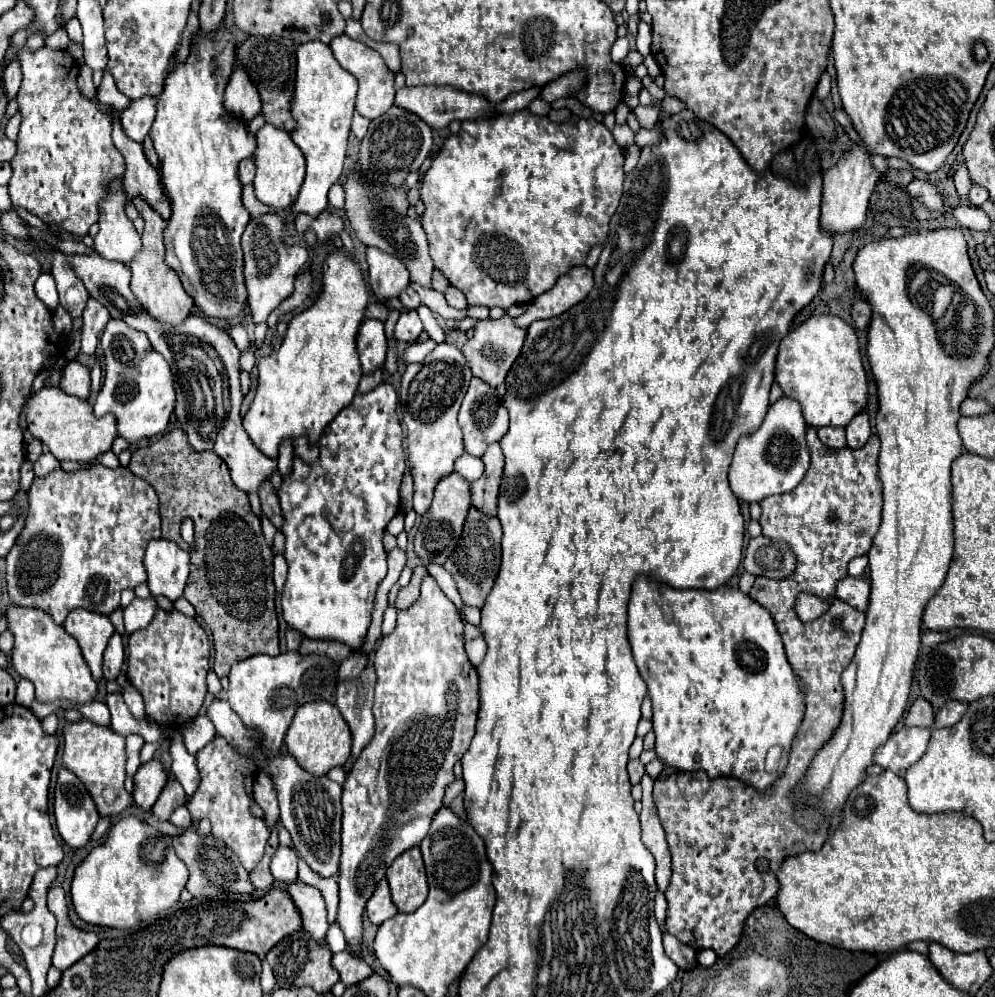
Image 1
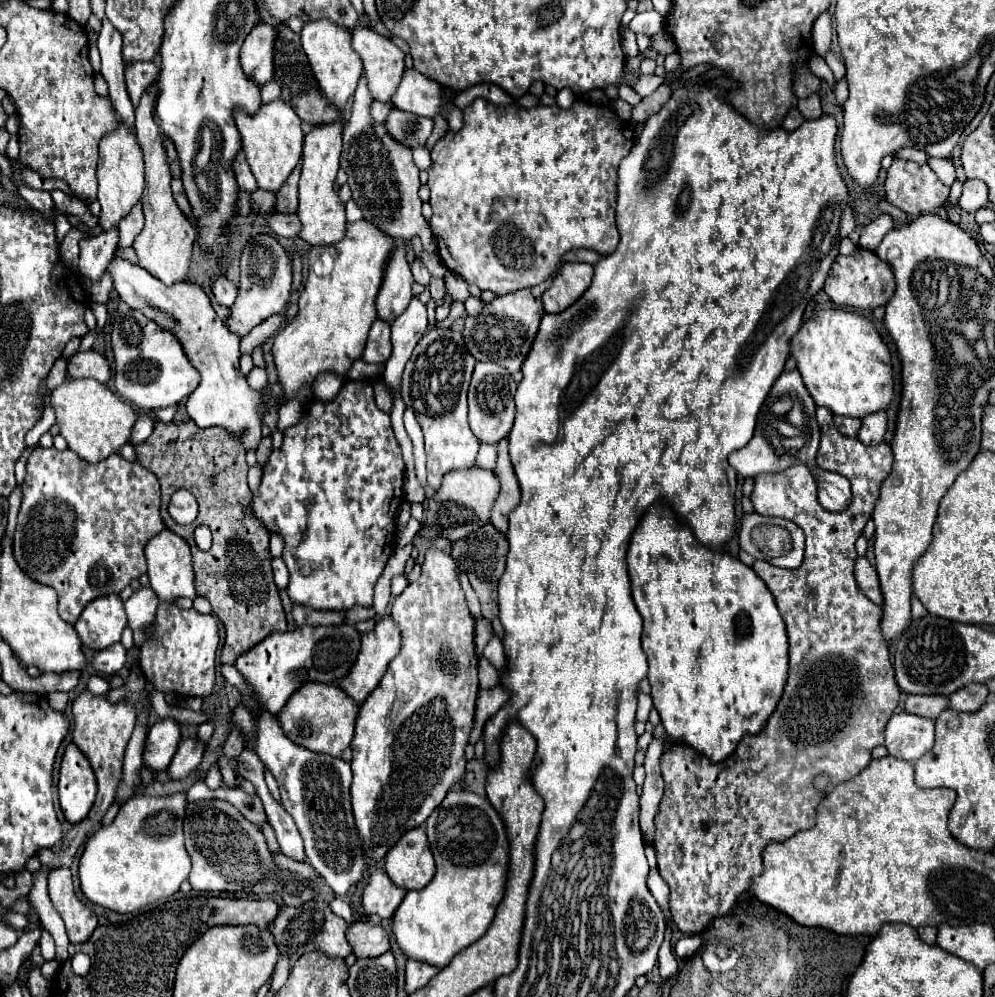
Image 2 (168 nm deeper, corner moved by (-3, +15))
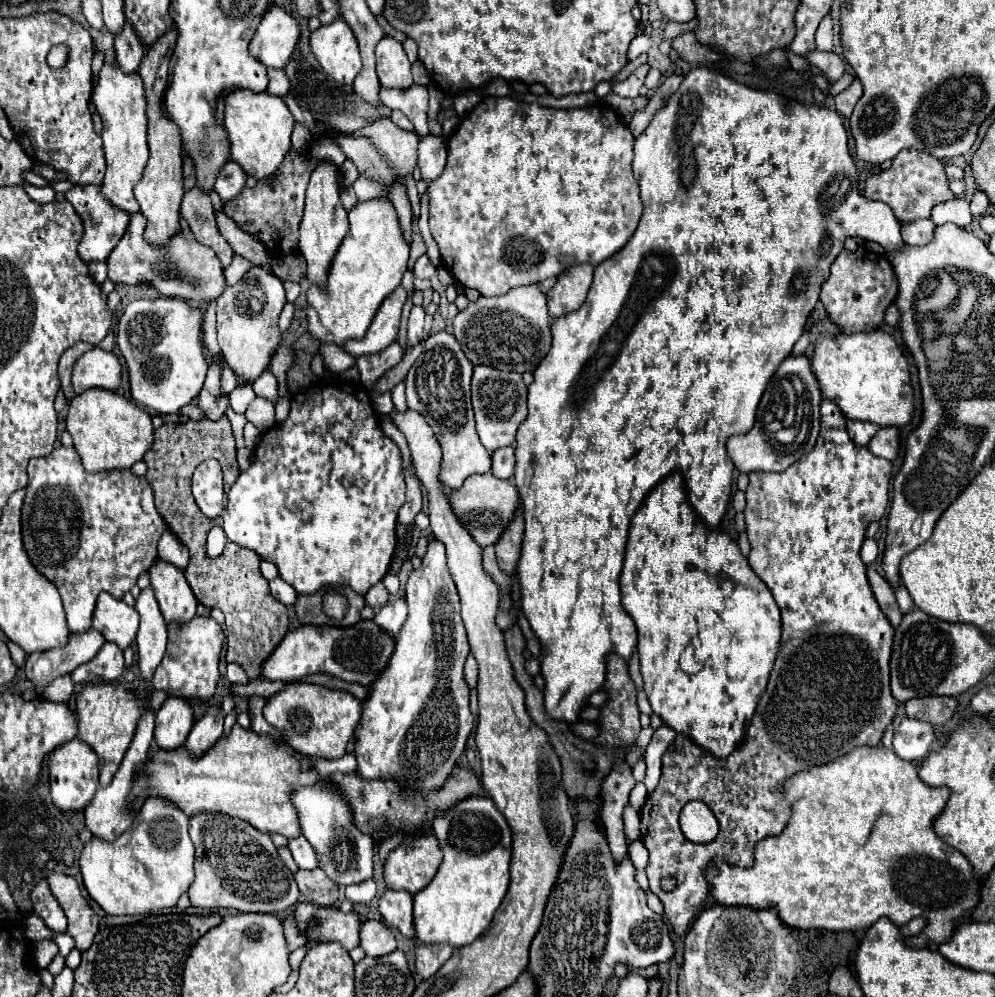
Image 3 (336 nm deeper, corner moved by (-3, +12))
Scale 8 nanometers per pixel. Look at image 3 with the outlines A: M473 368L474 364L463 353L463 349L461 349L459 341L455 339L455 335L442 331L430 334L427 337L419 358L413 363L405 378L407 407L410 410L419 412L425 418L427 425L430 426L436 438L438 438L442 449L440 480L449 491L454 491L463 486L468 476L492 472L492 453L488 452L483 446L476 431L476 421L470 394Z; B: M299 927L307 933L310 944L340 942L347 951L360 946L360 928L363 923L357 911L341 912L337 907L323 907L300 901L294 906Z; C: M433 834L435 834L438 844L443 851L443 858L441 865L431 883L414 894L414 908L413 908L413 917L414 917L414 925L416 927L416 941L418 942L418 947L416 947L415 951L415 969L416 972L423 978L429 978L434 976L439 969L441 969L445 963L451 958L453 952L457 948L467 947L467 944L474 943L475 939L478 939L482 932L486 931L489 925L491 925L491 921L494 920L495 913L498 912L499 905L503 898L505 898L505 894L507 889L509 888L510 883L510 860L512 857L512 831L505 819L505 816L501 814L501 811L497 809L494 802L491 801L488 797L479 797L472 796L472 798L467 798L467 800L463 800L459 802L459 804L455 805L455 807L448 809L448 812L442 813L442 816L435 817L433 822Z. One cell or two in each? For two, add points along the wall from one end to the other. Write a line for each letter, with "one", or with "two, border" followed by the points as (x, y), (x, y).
A: one
B: one
C: two, border (419, 944), (449, 945), (456, 948)

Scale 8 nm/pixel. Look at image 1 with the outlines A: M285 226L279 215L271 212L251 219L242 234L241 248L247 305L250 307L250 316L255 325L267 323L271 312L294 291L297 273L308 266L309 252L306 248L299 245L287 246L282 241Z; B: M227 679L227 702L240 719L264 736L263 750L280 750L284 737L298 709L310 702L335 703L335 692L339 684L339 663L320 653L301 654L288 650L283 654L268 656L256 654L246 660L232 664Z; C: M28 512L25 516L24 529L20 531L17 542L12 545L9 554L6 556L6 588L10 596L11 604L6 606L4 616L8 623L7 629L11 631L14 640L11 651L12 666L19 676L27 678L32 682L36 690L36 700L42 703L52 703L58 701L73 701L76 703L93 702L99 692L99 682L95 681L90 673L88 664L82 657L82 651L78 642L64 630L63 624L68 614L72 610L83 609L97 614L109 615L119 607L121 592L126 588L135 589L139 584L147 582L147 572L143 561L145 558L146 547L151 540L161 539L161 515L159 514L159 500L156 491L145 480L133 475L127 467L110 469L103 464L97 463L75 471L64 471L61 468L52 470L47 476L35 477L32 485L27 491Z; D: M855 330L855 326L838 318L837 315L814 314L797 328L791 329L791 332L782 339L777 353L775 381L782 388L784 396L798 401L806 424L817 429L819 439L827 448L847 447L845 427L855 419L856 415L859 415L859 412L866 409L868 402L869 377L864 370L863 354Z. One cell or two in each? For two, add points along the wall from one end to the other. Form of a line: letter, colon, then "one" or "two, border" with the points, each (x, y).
A: one
B: one
C: two, border (11, 603), (41, 609), (57, 624), (62, 626)
D: two, border (844, 428), (841, 426), (823, 426), (817, 429)

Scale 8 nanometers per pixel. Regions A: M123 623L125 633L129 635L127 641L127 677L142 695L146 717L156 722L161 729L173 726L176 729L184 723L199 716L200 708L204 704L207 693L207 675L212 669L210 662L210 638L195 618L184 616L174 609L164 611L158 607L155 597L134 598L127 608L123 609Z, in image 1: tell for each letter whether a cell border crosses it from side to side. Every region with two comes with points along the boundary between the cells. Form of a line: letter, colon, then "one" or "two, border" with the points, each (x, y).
A: two, border (159, 608), (146, 627), (136, 629), (128, 634)

